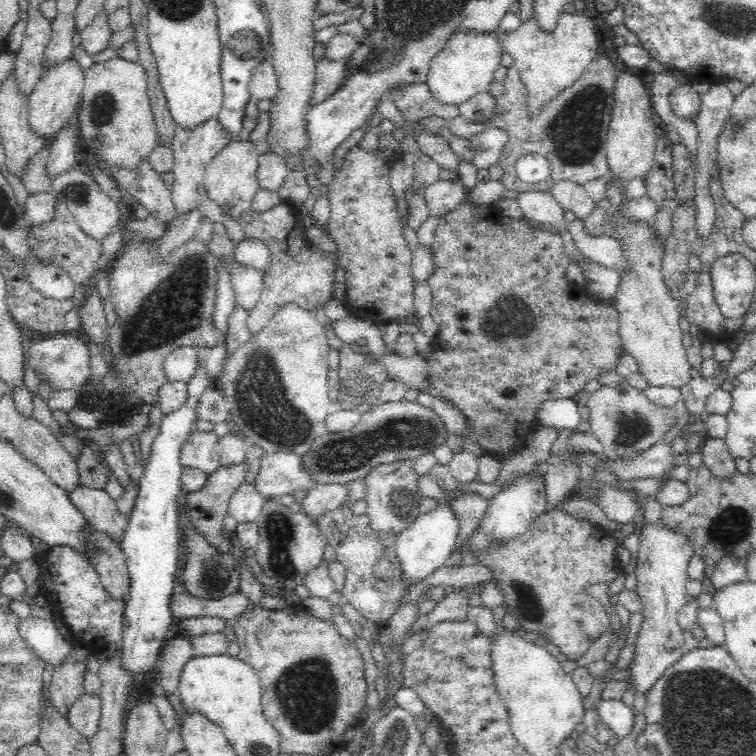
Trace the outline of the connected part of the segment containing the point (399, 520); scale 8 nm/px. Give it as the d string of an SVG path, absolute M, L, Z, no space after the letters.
M399 459L389 464L379 465L365 479L367 485L366 503L370 529L376 535L402 535L421 514L419 503L423 495L419 492L419 475L413 469L414 462Z

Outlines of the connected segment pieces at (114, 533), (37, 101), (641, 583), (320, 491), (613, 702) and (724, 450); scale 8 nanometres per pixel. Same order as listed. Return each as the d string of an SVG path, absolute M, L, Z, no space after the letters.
M80 485L74 490L66 491L66 495L86 518L88 524L108 534L115 542L121 542L129 520L125 514L116 511L116 502L110 499L105 490Z
M68 58L47 70L28 95L30 108L28 120L31 128L39 136L51 141L52 138L75 116L85 85L85 70L74 58Z
M662 520L655 526L642 526L640 533L642 542L636 561L637 581L634 591L642 604L639 611L642 615L642 627L633 644L631 663L627 666L628 679L622 681L622 684L625 685L625 690L633 689L635 694L646 695L662 673L688 652L677 617L688 602L685 591L686 581L689 580L687 564L688 559L694 556L694 549L686 541L686 535L666 529Z
M319 484L313 490L308 490L305 497L293 508L316 520L333 509L338 509L344 502L346 494L348 494L348 488L344 485Z
M600 699L595 706L599 718L617 736L624 737L631 732L634 720L632 708L622 703L620 699Z
M705 437L701 444L702 462L719 478L732 476L736 472L734 456L723 438Z

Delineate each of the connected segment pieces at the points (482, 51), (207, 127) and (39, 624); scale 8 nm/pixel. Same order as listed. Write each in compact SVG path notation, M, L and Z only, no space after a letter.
M455 33L450 36L446 47L432 60L430 70L427 74L425 83L429 88L430 94L442 104L453 104L458 106L466 100L470 100L472 96L478 93L488 91L492 81L492 76L501 64L501 56L503 54L502 47L498 43L498 38L494 33L478 34L478 33Z
M217 117L211 118L210 121L197 127L193 132L177 128L171 146L173 154L173 164L171 168L173 184L171 185L170 193L175 211L178 215L188 214L188 212L198 210L198 204L200 204L200 192L198 191L198 187L204 182L206 164L210 164L210 160L230 141L234 141L234 139L230 139L230 135L224 133L224 129L220 127Z
M32 616L20 622L20 634L28 647L54 669L68 660L76 646L58 631L55 623Z

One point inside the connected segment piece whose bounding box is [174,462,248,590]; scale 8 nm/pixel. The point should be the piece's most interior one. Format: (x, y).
(206, 508)

